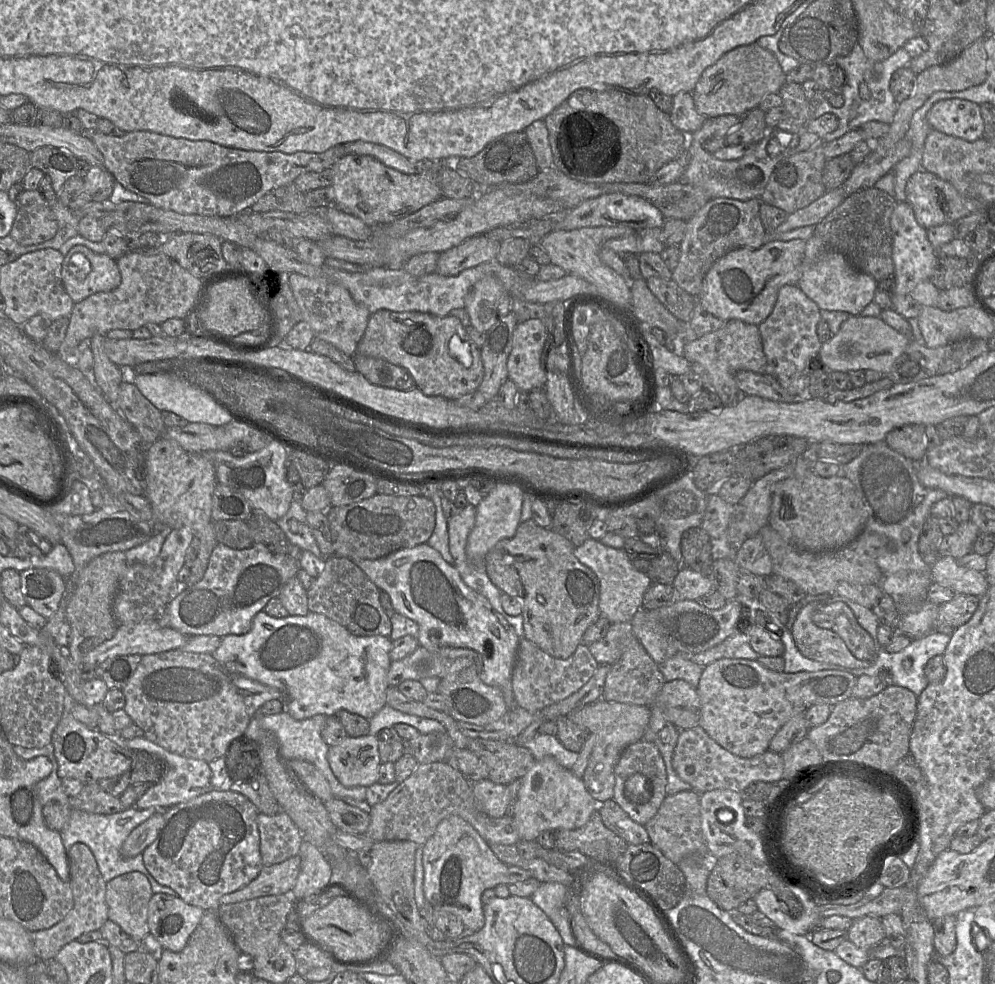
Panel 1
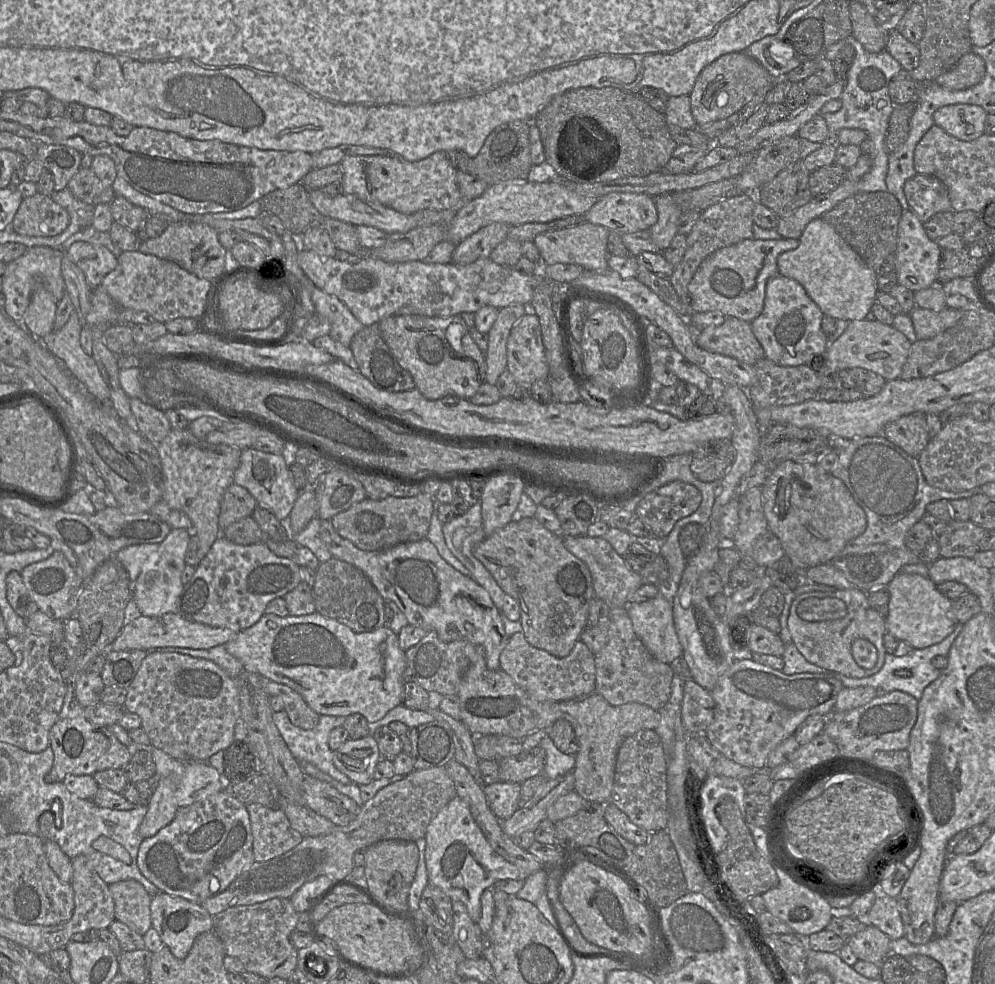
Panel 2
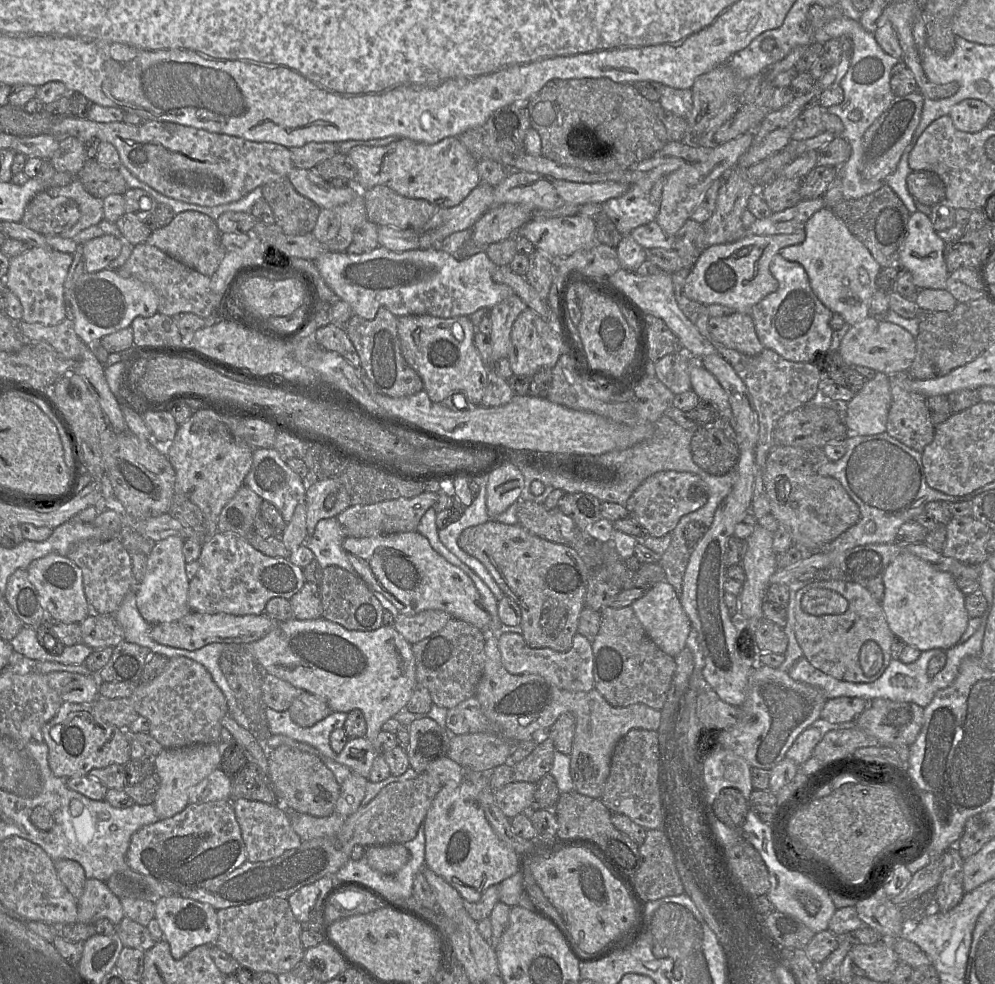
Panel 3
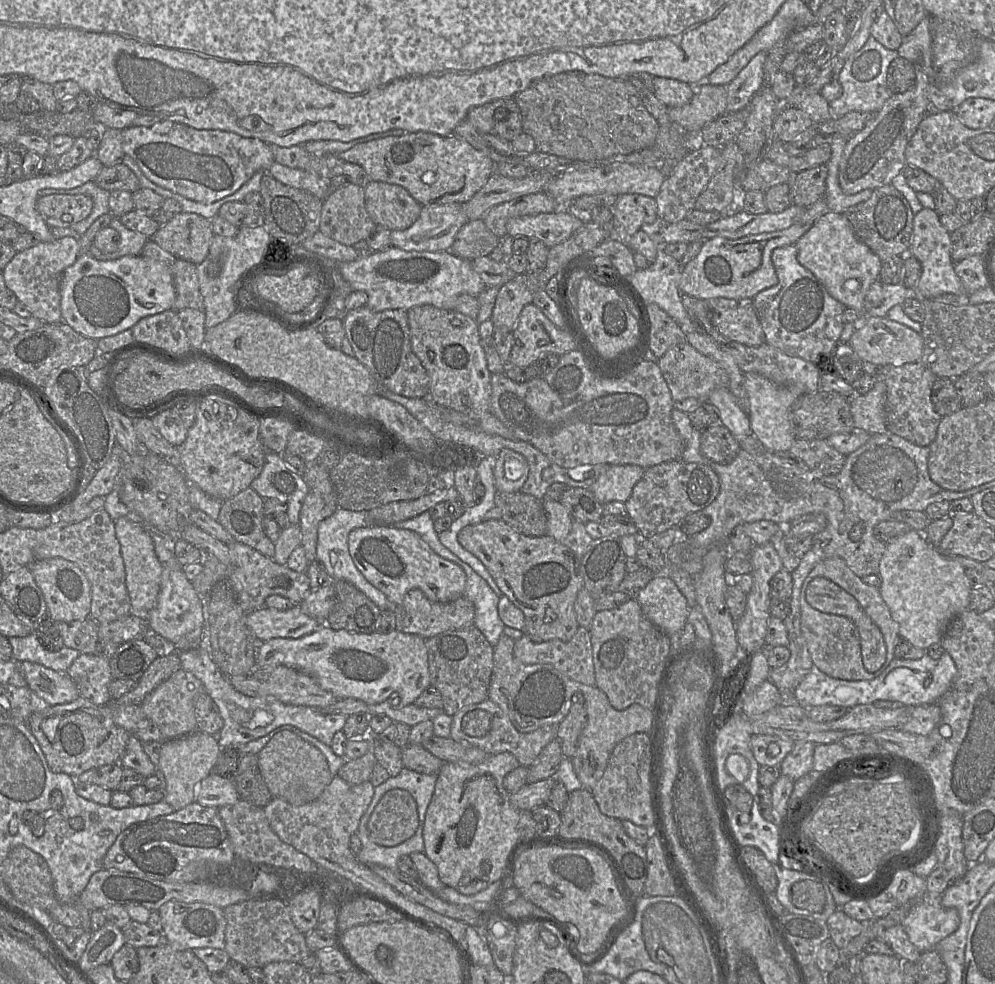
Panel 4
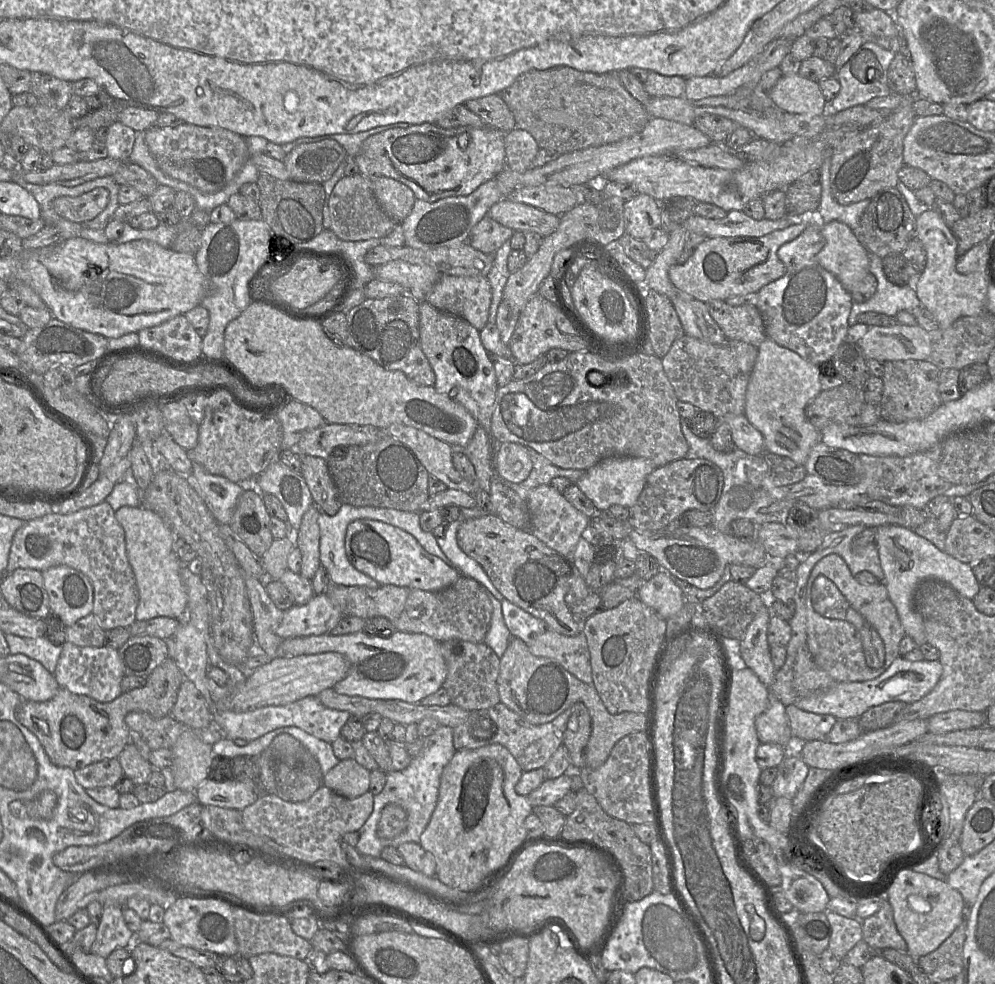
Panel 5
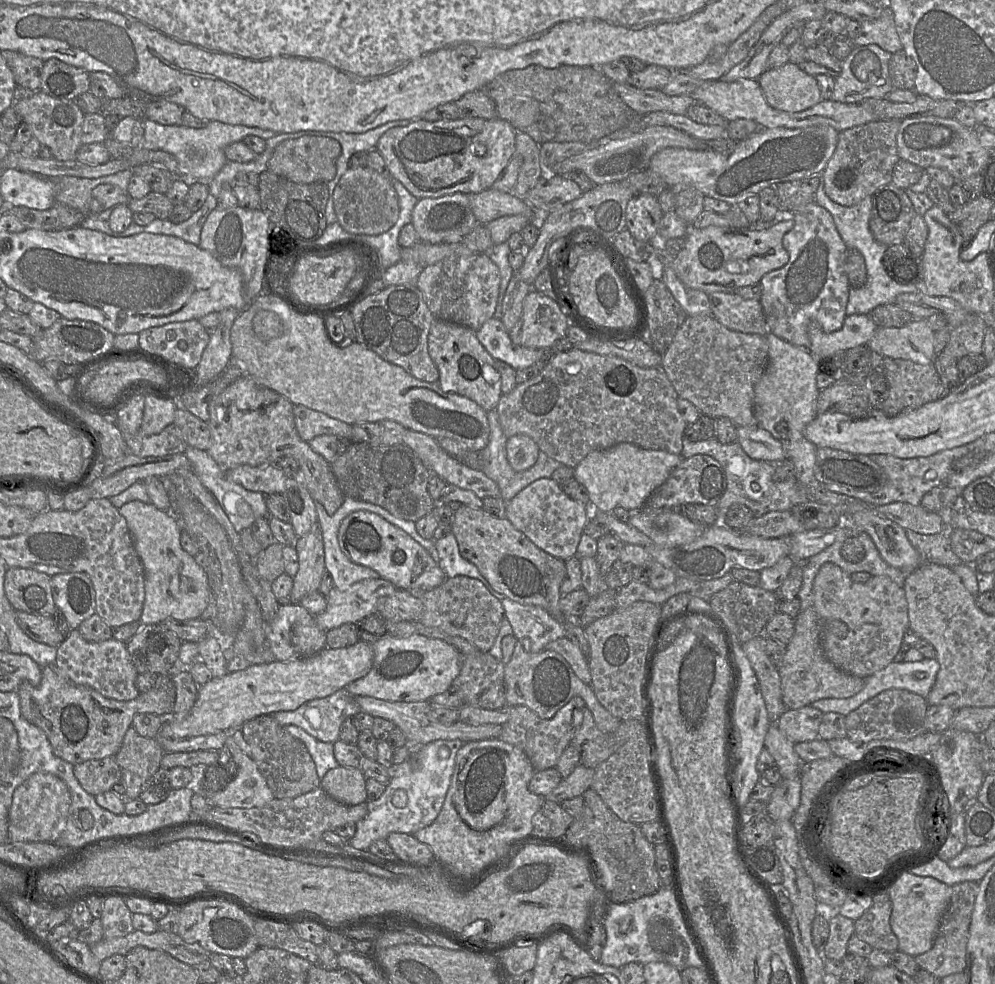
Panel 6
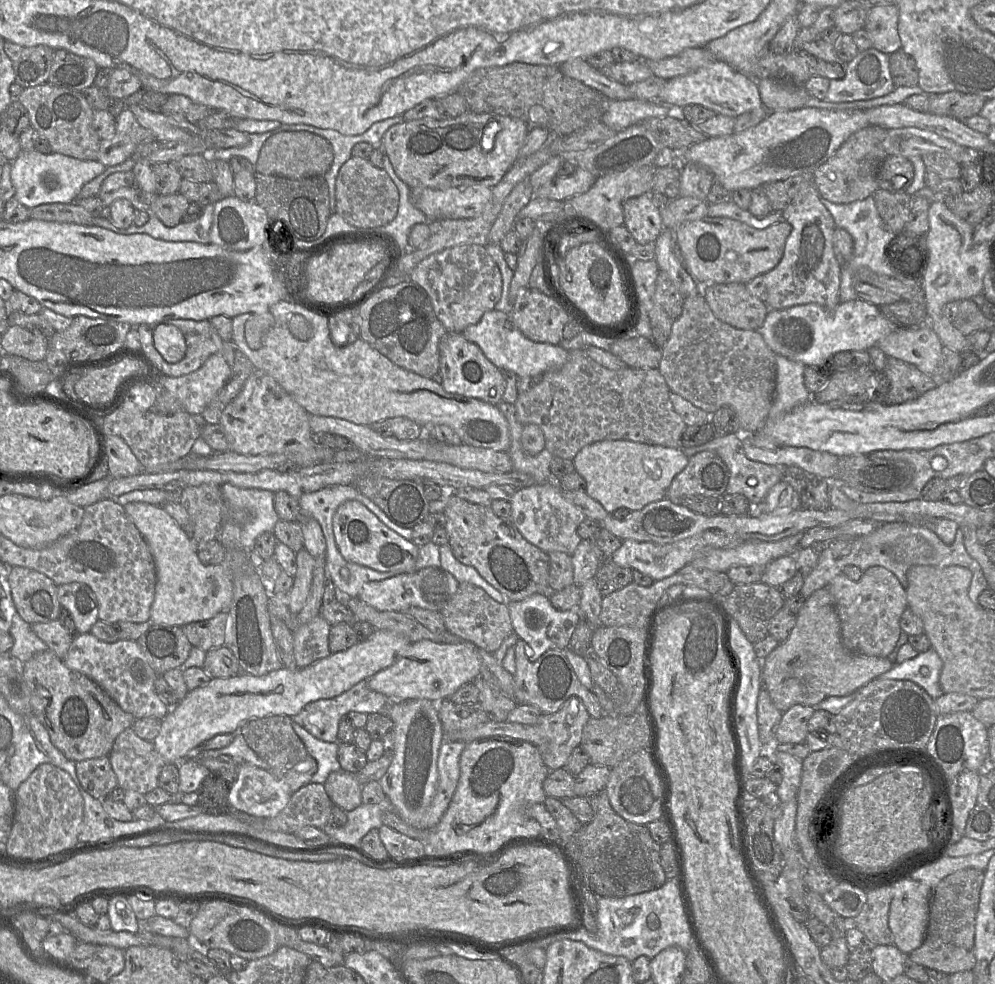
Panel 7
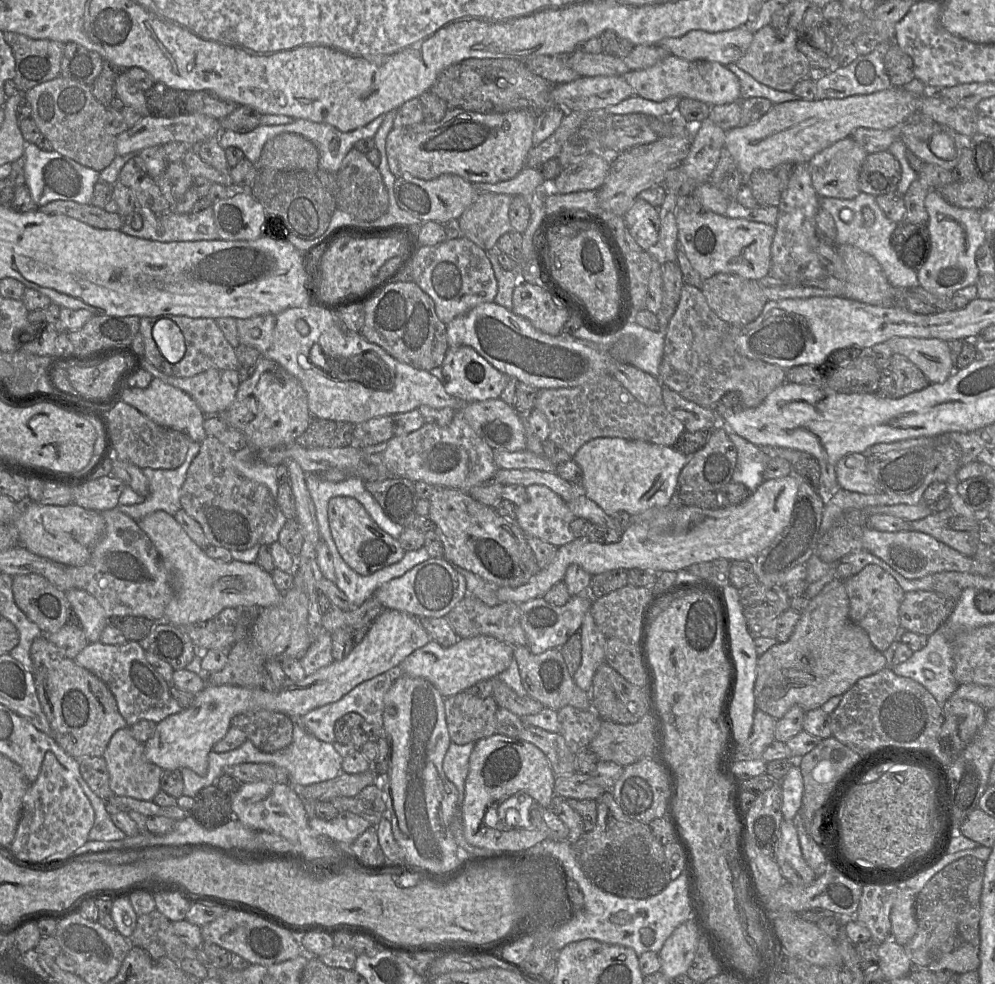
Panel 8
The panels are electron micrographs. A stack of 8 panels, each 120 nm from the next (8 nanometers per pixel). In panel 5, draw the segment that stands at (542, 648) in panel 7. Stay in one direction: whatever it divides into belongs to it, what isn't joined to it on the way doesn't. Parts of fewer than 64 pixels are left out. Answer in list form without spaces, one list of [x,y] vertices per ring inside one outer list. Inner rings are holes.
[[[505,598],[500,602],[504,622],[512,637],[527,643],[547,631],[547,626],[541,619],[534,617]]]

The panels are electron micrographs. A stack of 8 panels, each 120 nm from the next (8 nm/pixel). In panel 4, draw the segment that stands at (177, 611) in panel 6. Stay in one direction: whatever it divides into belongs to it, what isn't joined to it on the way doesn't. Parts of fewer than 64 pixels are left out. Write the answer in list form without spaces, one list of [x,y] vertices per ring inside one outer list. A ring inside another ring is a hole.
[[[120,517],[114,522],[116,537],[121,546],[121,556],[126,573],[126,586],[131,599],[131,614],[137,617],[148,617],[155,607],[160,591],[163,565],[159,561],[151,536],[139,523],[127,517]]]

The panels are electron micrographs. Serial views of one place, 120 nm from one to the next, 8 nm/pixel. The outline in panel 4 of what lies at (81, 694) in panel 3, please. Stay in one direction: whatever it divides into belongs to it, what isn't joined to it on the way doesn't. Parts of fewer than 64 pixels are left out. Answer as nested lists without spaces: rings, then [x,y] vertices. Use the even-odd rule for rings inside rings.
[[[29,661],[21,662],[20,666],[27,687],[50,706],[70,703],[80,696],[66,673]]]

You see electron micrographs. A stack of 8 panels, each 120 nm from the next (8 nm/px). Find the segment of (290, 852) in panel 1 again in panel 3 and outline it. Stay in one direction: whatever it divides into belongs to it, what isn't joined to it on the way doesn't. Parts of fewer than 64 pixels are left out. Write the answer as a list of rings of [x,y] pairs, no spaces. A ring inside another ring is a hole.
[[[244,798],[231,799],[250,862],[268,861],[302,844],[291,826],[289,814],[277,806]]]

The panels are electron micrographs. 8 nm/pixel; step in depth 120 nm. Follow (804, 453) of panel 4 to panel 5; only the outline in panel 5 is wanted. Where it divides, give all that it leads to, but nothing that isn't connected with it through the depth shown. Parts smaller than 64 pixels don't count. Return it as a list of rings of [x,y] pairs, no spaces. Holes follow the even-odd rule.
[[[819,441],[810,450],[804,463],[807,474],[816,476],[825,484],[851,486],[863,474],[860,456],[845,449],[837,449]]]

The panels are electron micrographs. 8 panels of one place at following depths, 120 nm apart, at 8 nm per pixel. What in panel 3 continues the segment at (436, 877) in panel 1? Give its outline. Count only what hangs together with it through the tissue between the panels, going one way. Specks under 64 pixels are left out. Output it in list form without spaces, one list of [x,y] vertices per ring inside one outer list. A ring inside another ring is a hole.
[[[465,779],[462,782],[448,781],[436,795],[425,818],[425,865],[445,879],[469,902],[479,901],[490,886],[500,884],[518,871],[524,870],[522,860],[525,857],[502,842],[487,820],[480,804],[481,791],[481,788]]]

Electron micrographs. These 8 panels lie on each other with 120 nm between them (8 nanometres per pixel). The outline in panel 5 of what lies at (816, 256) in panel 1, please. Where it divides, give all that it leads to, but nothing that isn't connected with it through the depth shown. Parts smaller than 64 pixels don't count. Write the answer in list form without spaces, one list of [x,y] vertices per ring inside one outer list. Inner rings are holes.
[[[843,222],[821,225],[824,246],[817,255],[819,264],[833,274],[843,288],[851,293],[869,271],[869,253],[853,230]]]

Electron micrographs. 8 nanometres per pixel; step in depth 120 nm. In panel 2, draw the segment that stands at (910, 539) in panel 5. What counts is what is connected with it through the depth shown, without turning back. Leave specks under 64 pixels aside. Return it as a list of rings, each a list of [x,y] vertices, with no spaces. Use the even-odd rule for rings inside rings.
[[[899,572],[886,588],[890,597],[889,612],[885,617],[886,631],[900,641],[907,642],[913,649],[922,649],[943,641],[954,630],[956,623],[950,617],[952,601],[937,589],[937,585],[929,577]]]

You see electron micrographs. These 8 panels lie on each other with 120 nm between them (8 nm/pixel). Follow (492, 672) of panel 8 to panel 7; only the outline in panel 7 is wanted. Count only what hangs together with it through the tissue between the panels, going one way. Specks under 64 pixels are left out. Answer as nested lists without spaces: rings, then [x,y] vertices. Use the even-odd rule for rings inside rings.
[[[420,640],[409,643],[387,668],[377,672],[367,680],[371,690],[388,697],[391,702],[415,699],[428,699],[434,702],[444,700],[454,694],[461,686],[471,683],[480,675],[480,649],[469,641],[457,643],[436,643],[431,640]]]

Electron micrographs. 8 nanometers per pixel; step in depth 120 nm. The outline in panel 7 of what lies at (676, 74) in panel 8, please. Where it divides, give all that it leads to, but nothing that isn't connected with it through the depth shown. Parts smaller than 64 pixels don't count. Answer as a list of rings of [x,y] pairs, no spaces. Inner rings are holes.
[[[713,61],[683,76],[665,80],[658,95],[658,102],[674,109],[696,104],[713,110],[716,114],[733,118],[763,106],[756,84],[749,75],[723,61]]]

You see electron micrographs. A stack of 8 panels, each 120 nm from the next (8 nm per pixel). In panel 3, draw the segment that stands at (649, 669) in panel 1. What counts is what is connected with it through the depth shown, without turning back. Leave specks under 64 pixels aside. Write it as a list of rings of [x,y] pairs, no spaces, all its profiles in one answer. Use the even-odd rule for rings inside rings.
[[[632,606],[606,607],[600,612],[600,629],[592,642],[594,658],[594,687],[613,707],[626,707],[636,703],[662,710],[675,674],[674,657],[663,652],[647,635]]]

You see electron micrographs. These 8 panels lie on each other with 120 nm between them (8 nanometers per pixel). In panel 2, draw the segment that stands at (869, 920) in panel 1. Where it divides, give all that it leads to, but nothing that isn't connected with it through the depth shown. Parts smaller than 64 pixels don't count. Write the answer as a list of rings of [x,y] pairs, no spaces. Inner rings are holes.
[[[867,925],[863,930],[851,936],[847,943],[859,960],[867,961],[882,967],[887,957],[890,938],[873,925]]]

